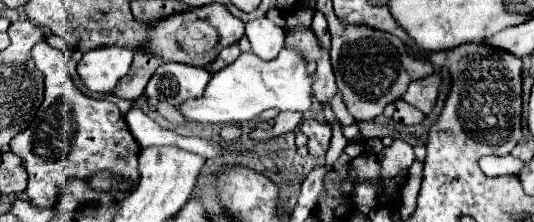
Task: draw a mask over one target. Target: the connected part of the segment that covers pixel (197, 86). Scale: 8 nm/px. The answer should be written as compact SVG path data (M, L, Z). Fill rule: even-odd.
M163 63L151 77L145 95L165 99L169 105L179 107L191 99L199 99L209 83L211 75L193 65L185 63Z

